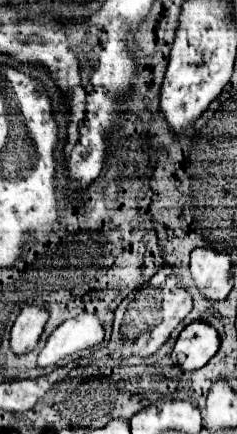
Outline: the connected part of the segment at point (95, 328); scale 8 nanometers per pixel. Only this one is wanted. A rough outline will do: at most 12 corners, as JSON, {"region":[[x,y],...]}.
{"region":[[95,314],[57,326],[39,352],[39,366],[55,366],[103,342]]}

